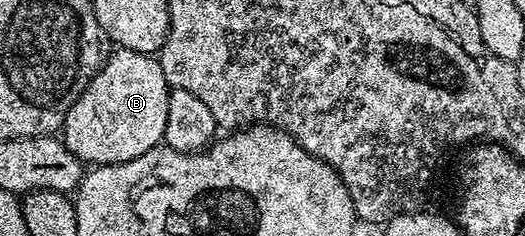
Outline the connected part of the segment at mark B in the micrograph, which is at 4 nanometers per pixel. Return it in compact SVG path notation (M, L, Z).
M116 47L114 51L112 56L110 53L104 59L102 67L87 83L87 89L80 94L63 120L61 129L63 145L87 166L124 164L133 158L141 158L141 154L164 143L163 135L169 118L171 88L165 82L165 74L161 74L158 59L154 55L128 48Z

